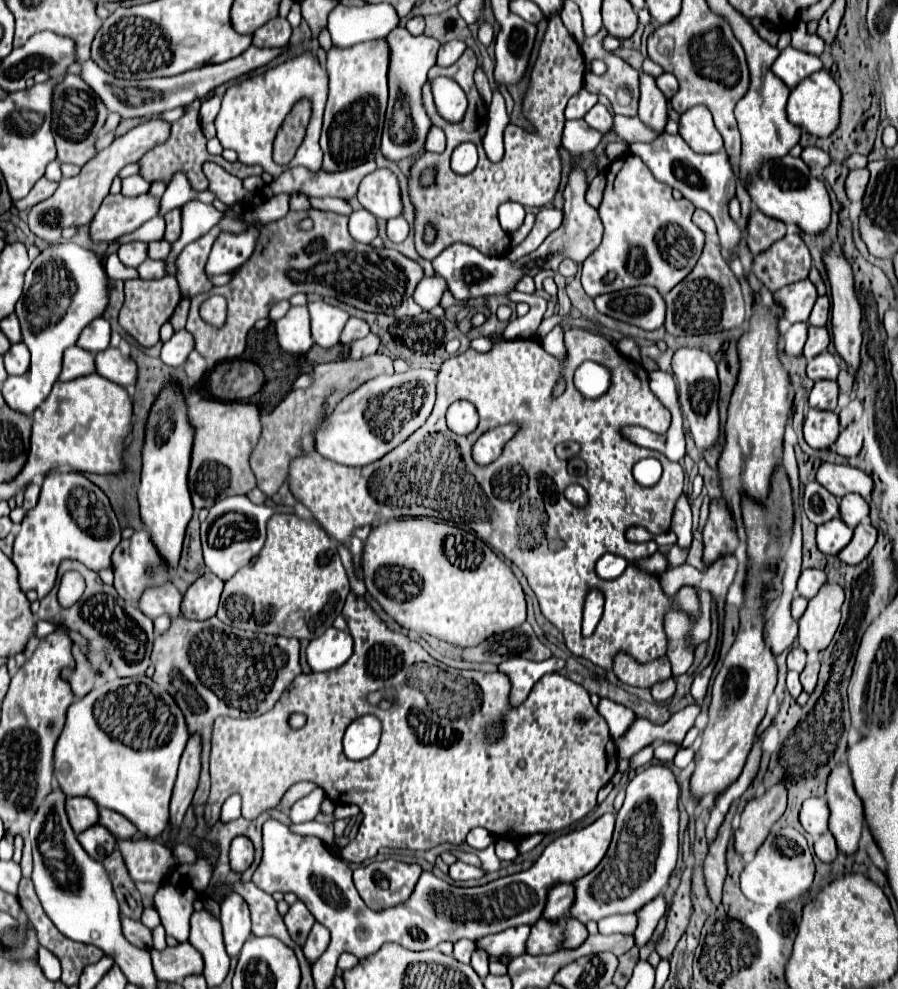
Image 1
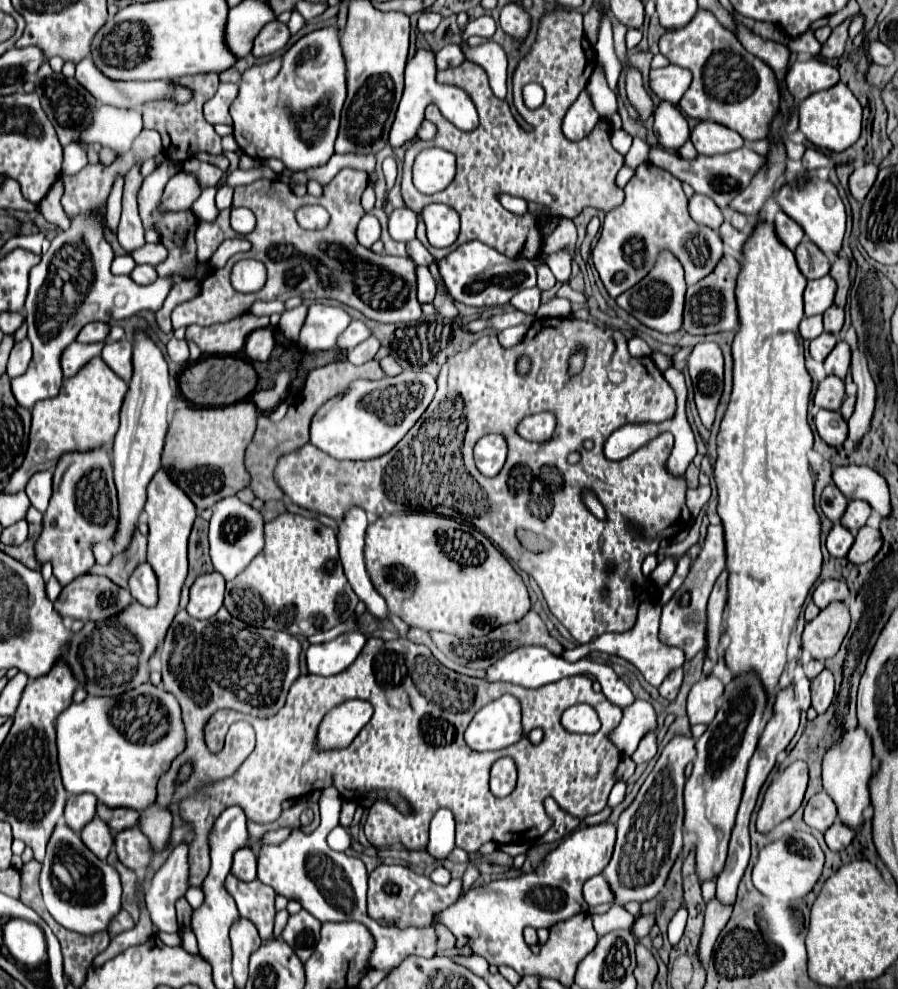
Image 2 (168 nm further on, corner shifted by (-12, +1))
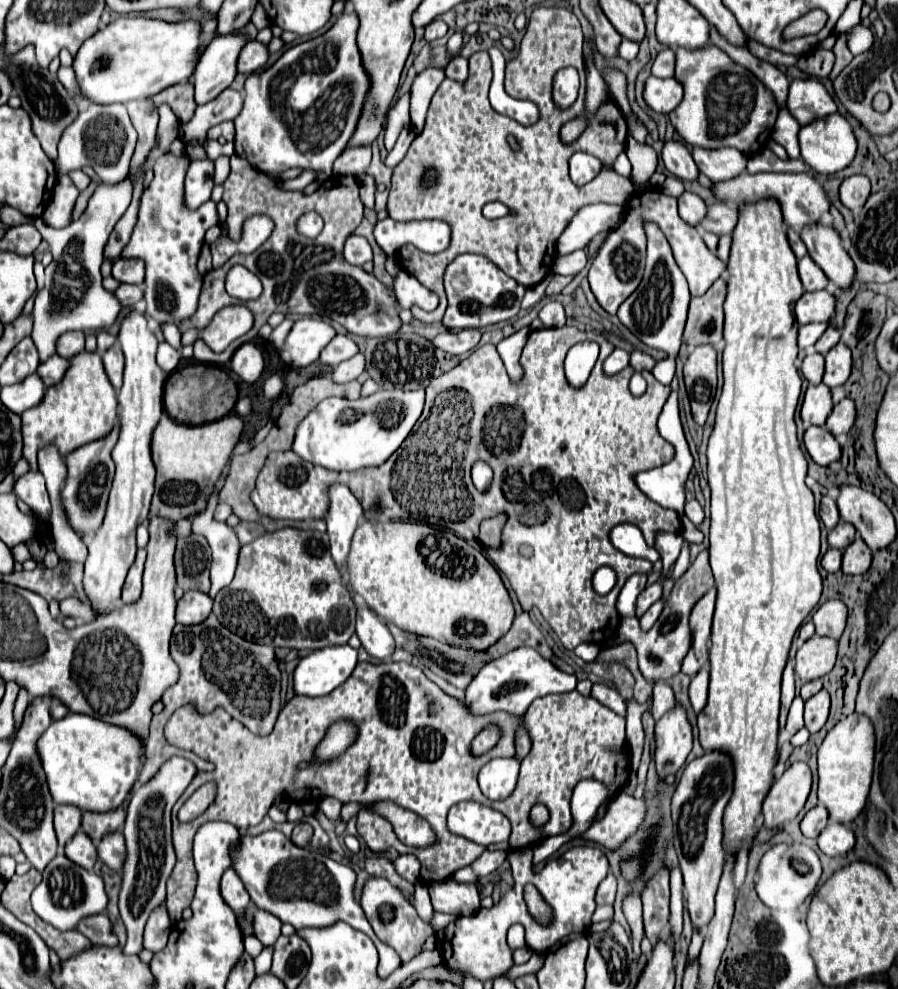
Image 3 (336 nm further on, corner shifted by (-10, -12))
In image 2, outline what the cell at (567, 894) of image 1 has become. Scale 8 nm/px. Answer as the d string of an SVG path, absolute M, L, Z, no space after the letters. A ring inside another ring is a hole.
M596 875L592 879L588 879L584 883L584 901L590 905L590 907L596 907L600 903L614 903L614 895L606 883L606 879L602 875Z

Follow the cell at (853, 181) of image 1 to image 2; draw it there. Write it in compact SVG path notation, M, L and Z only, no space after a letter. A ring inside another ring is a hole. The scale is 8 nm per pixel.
M872 163L854 169L854 173L850 175L850 193L856 201L862 201L868 195L868 191L876 181L876 175L878 175L878 167Z

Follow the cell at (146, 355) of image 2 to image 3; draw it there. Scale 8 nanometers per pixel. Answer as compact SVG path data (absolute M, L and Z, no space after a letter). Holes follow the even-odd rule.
M132 310L124 316L118 330L118 340L126 358L124 366L124 386L118 396L120 402L120 438L112 452L116 462L116 476L108 498L108 510L102 526L88 544L88 558L84 562L84 592L94 608L96 616L106 616L112 612L120 600L122 584L128 574L128 568L136 556L136 526L142 524L150 510L150 498L154 494L154 464L150 456L152 430L158 424L164 408L164 372L156 364L156 346L158 340L148 328L148 320L142 312Z

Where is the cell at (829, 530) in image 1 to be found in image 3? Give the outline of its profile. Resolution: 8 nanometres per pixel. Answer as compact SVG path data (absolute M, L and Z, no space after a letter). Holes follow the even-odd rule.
M830 548L822 556L822 560L820 560L820 564L822 564L822 568L826 572L838 572L840 570L840 562L842 562L842 552L840 550L834 550L834 548Z

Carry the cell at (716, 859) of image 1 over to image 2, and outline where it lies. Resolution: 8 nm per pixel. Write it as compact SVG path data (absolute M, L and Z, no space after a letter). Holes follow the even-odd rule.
M716 897L710 899L708 907L706 907L706 919L704 919L704 931L702 931L702 939L700 939L700 949L698 955L702 959L702 963L706 963L712 957L712 949L714 943L720 935L720 931L724 929L724 925L728 923L732 915L732 905L720 905L716 901Z

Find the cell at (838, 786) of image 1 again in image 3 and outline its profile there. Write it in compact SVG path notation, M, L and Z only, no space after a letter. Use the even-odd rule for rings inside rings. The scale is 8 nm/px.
M850 714L842 718L824 738L818 750L818 800L828 808L830 816L836 822L850 824L864 808L874 764L874 728L870 718L864 714Z

